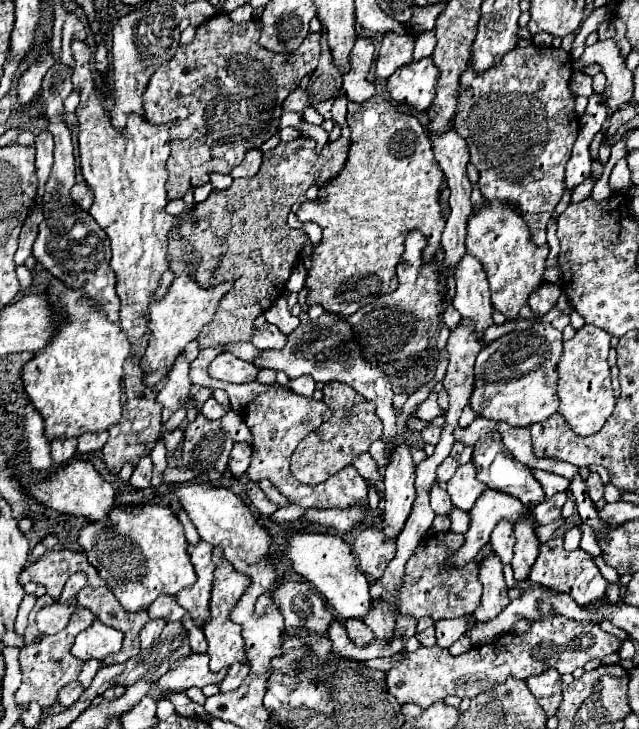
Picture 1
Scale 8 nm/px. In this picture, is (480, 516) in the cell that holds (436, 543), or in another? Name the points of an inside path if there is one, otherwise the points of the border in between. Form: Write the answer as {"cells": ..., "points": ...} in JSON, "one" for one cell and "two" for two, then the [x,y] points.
{"cells":"two","points":[[464,534],[463,545],[457,552],[447,558],[446,565],[450,569],[459,569],[475,561]]}

